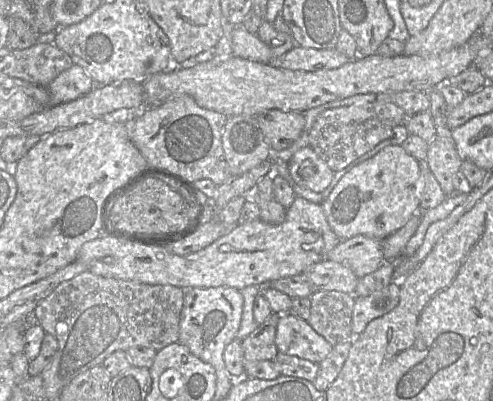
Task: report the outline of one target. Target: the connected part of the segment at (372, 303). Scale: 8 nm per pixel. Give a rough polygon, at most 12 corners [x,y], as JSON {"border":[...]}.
{"border":[[400,282],[355,298],[351,321],[359,335],[370,321],[393,310]]}

